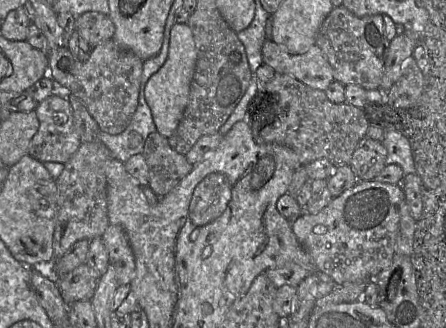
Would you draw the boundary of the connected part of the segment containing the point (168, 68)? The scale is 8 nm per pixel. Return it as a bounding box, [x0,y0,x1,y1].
[145,23,197,138]

